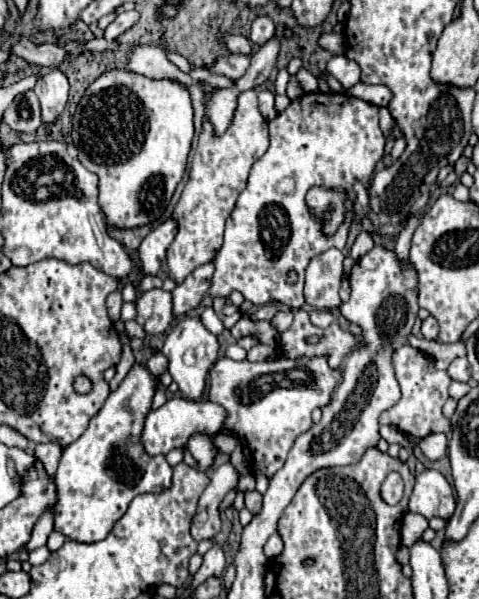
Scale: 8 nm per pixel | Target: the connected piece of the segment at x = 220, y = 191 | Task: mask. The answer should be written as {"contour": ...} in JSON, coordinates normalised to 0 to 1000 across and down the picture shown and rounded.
{"contour":[[[511,150],[495,160],[486,204],[470,224],[453,227],[445,207],[424,194],[424,217],[403,260],[395,301],[357,357],[370,371],[370,394],[349,417],[349,461],[378,474],[407,447],[445,434],[466,404],[470,367],[478,364],[495,327],[511,317],[528,270],[562,247],[557,200],[537,180],[537,150]]]}

